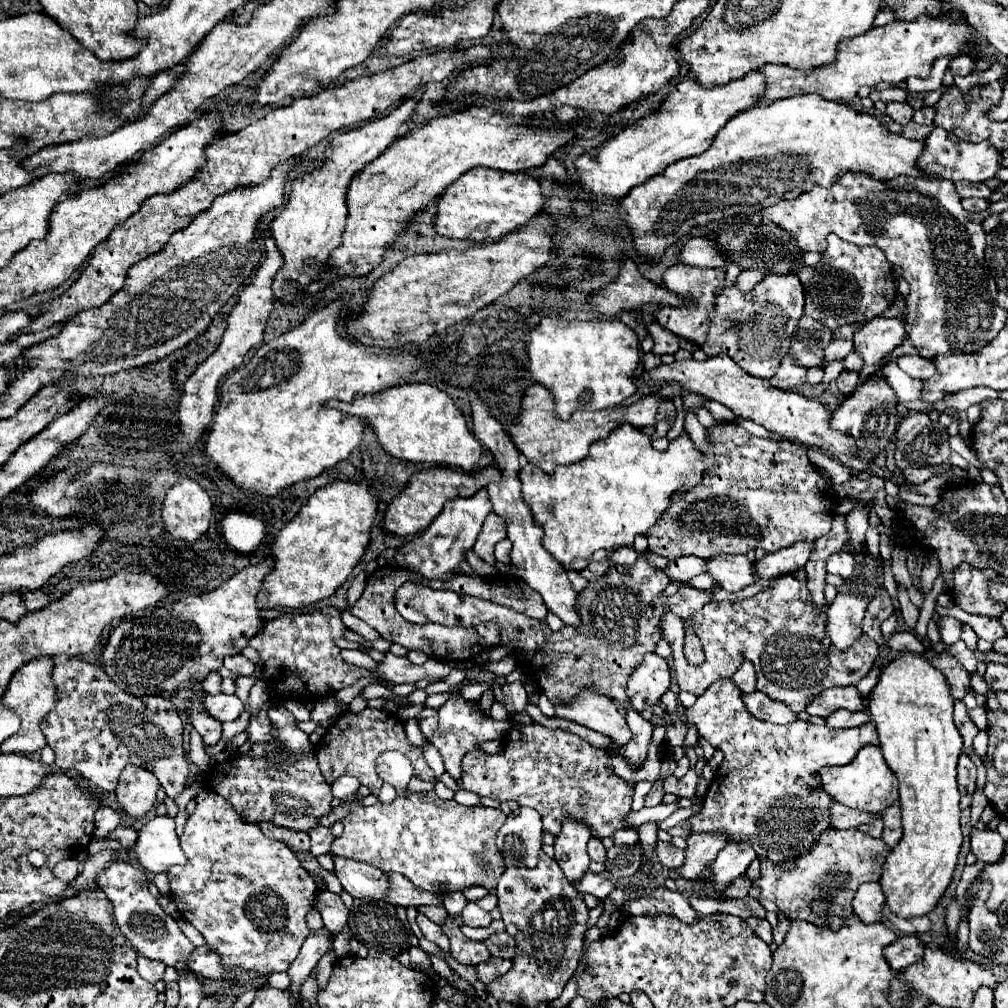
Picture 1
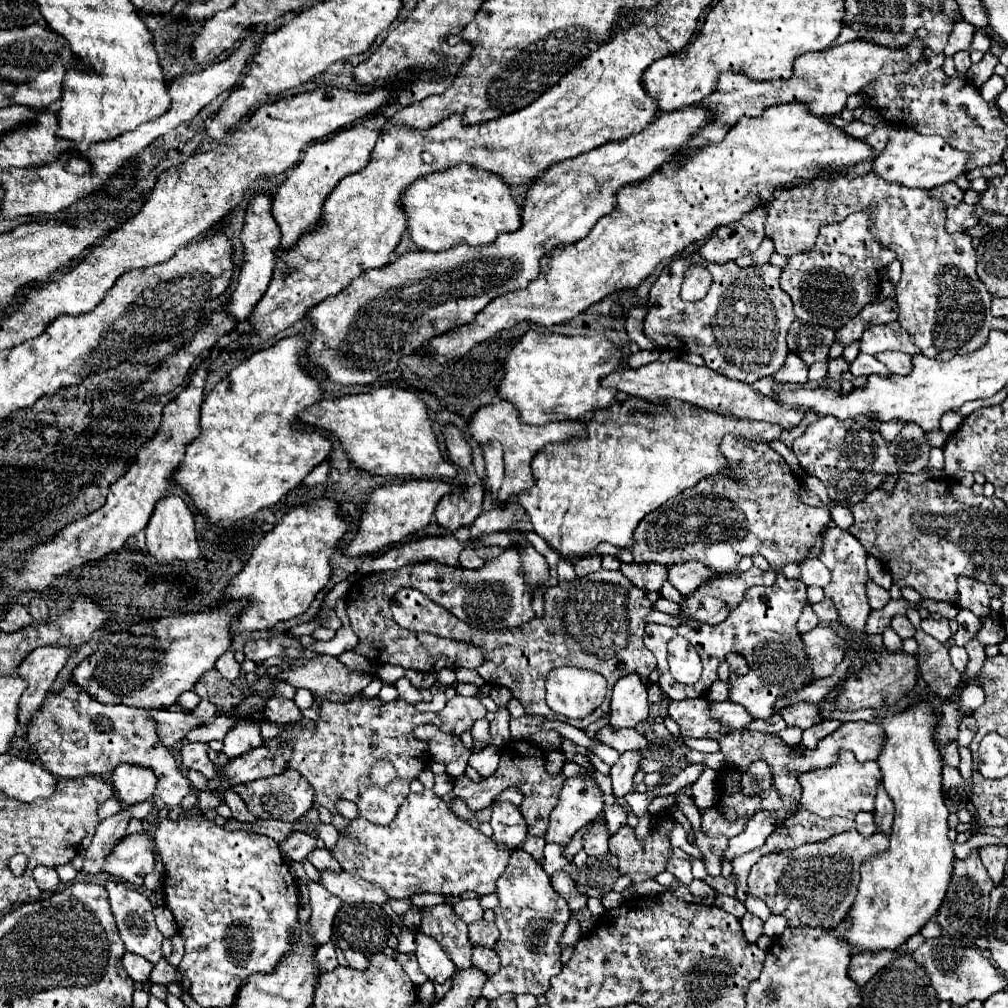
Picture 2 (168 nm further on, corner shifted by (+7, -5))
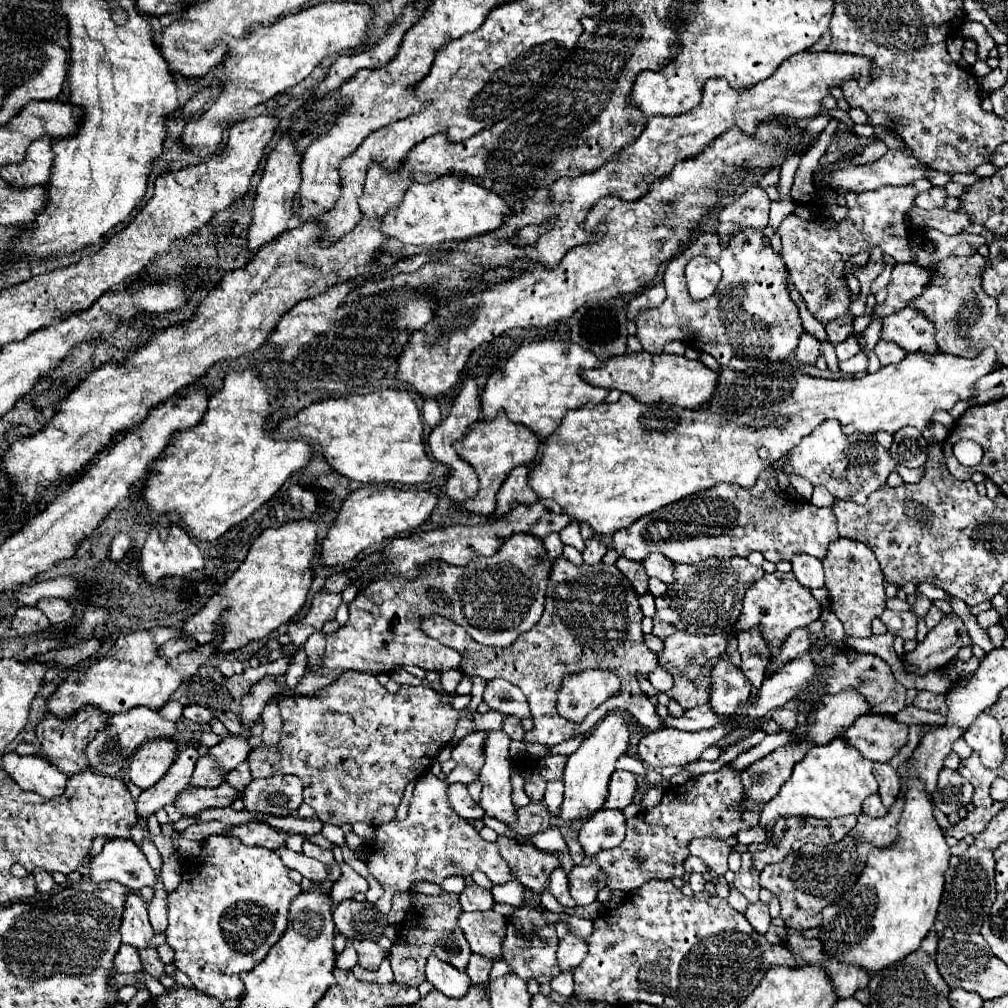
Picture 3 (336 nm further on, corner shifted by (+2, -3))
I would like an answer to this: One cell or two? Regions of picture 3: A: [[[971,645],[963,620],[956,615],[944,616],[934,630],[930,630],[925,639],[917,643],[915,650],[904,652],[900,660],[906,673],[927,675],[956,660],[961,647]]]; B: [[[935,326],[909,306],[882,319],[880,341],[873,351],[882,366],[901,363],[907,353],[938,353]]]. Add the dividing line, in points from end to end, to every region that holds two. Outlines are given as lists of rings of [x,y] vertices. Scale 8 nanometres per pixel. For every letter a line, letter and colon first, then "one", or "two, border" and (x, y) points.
A: one
B: two, border (880, 339), (894, 342), (906, 353)

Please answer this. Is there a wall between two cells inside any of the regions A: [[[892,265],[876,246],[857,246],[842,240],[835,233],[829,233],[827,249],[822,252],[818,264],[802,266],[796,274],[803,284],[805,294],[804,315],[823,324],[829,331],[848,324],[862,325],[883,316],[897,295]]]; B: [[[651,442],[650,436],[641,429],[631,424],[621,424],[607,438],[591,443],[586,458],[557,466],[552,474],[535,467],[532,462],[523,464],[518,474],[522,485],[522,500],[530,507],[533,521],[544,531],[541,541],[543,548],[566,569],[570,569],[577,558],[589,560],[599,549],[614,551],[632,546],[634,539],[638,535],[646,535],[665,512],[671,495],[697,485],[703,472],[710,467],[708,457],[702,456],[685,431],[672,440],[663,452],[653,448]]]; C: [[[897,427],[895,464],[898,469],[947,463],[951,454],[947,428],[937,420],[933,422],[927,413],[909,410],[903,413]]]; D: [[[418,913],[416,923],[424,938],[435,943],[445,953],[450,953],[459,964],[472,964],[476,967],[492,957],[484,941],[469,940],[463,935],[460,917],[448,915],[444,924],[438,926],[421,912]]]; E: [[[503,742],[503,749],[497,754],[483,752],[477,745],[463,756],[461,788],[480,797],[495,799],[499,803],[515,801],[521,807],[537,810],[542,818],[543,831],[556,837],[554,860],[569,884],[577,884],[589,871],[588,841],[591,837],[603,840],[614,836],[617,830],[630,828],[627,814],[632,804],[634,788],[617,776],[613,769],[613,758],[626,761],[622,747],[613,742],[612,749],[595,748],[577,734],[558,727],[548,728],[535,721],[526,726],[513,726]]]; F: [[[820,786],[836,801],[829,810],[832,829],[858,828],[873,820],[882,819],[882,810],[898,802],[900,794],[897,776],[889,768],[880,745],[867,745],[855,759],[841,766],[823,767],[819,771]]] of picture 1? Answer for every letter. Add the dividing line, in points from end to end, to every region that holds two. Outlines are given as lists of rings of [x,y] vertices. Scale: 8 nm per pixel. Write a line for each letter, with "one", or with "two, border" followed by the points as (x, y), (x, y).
A: one
B: one
C: one
D: two, border (441, 926), (442, 932), (449, 941), (450, 952)
E: two, border (557, 836), (562, 822), (567, 818), (582, 821), (592, 836)
F: two, border (836, 803), (843, 803), (849, 807), (856, 807), (859, 810), (881, 813)

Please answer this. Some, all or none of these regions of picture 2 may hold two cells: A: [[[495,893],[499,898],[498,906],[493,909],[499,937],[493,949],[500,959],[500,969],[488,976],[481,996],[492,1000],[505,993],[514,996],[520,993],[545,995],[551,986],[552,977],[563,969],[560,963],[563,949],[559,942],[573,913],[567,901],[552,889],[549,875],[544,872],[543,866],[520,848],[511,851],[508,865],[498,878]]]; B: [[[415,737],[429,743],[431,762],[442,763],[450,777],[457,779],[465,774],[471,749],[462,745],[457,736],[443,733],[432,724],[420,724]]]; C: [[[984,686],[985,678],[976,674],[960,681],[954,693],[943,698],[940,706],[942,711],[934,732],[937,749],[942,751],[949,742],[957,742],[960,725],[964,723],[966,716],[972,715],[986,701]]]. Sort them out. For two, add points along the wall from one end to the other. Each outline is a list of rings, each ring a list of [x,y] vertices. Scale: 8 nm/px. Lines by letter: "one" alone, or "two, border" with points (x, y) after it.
A: one
B: one
C: two, border (982, 687), (973, 682), (961, 692), (959, 708), (966, 715)

